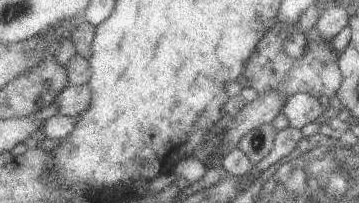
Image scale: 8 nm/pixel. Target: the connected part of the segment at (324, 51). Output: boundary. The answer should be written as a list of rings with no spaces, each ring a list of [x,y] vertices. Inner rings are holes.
[[[277,21],[265,35],[259,37],[248,62],[244,64],[241,77],[237,77],[236,81],[243,88],[255,89],[257,94],[267,93],[271,89],[288,97],[305,92],[317,99],[321,96],[331,98],[341,85],[342,75],[337,65],[339,54],[339,51],[333,49],[332,41],[323,39],[314,26],[302,32],[298,23],[291,25]],[[291,33],[302,33],[307,40],[305,53],[301,57],[289,57],[283,51],[283,41]]]

